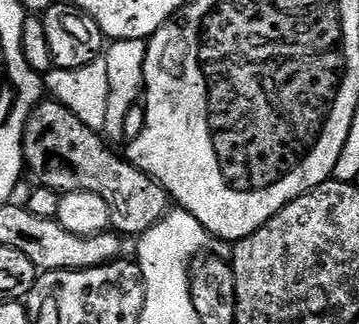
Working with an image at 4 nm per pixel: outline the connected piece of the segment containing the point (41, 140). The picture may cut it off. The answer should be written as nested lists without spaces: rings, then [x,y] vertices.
[[[54,100],[40,101],[27,117],[27,126],[23,130],[23,160],[29,174],[36,178],[34,181],[50,190],[58,190],[60,195],[78,190],[97,192],[97,196],[101,196],[101,200],[109,204],[111,230],[120,236],[141,236],[169,212],[167,191],[144,170],[138,170],[126,157],[119,155],[118,158],[113,151],[115,150],[108,145],[100,131],[87,127],[69,108]]]

